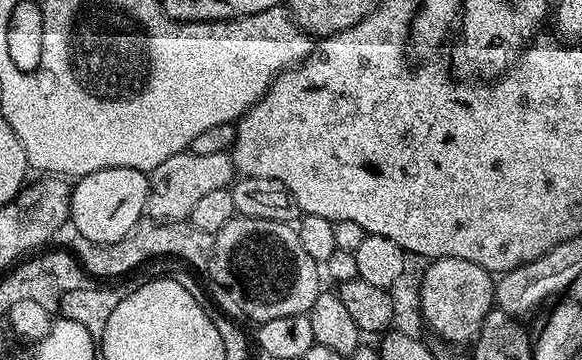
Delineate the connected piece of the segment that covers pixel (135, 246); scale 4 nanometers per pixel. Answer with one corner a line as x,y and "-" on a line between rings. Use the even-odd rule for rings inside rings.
146,217
138,222
132,233
116,243
104,245
94,243
84,236
75,234
72,237
71,252
77,258
79,265
91,277
99,279
118,279
136,268
138,265
152,259
172,257
177,260
184,259
192,266
207,270
212,257
212,247
214,246
214,236
203,231
195,224
184,220
166,220
164,218

